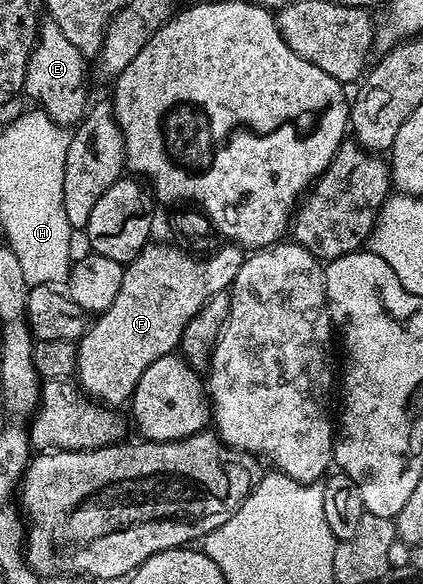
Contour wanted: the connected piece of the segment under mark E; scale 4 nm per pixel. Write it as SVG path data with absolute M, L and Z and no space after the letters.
M49 18L43 19L38 26L38 38L34 41L34 49L26 67L25 95L35 100L41 111L47 112L57 124L63 126L77 125L86 115L86 92L82 87L86 84L87 57L82 55L56 22Z

